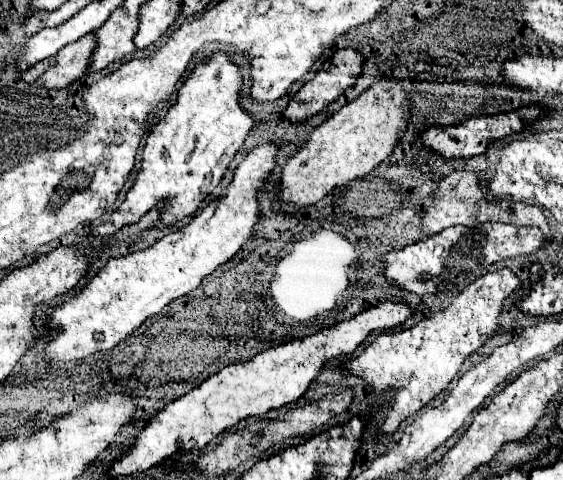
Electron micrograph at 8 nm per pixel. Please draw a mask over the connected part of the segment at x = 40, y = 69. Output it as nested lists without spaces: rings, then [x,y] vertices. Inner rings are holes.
[[[96,33],[84,35],[76,43],[60,49],[56,55],[36,63],[22,73],[22,79],[48,89],[62,89],[88,71],[90,55],[96,47]]]

